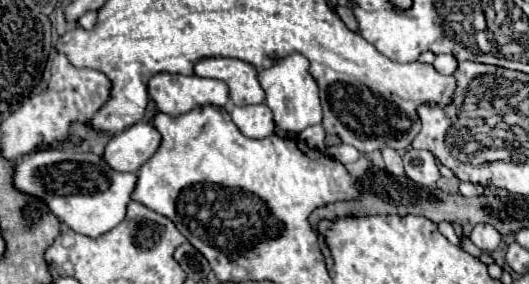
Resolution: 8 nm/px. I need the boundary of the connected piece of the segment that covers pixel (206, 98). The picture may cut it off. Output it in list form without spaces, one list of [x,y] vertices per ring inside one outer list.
[[[157,73],[149,79],[149,97],[157,109],[169,115],[181,115],[201,105],[227,105],[227,85],[219,79],[197,75]]]

